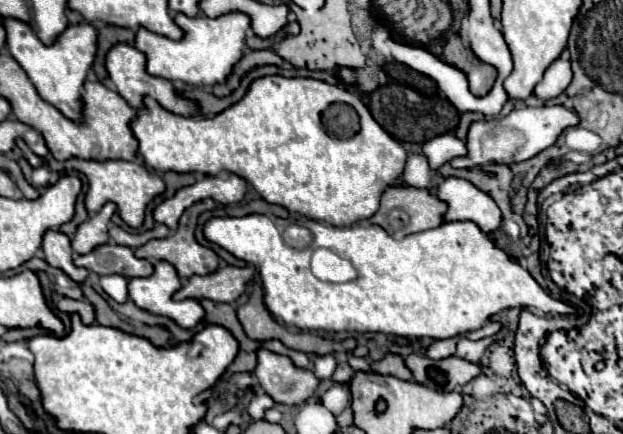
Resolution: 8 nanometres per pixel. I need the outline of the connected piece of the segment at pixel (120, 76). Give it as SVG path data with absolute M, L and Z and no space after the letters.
M116 43L112 45L112 49L106 53L106 71L108 71L108 79L112 81L112 85L116 87L116 93L136 111L144 111L142 99L144 95L152 95L164 109L172 111L172 113L180 113L180 115L188 115L194 111L192 103L178 97L176 89L170 81L162 79L162 77L152 77L146 73L146 57L142 51L138 51L136 47L130 47L126 43Z

